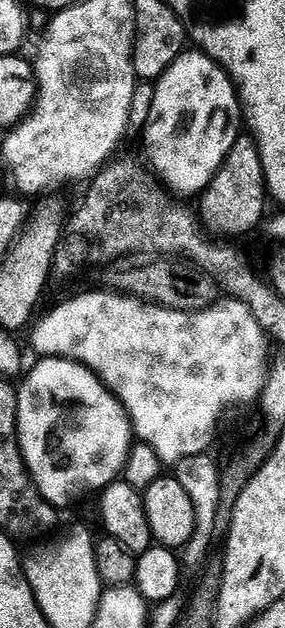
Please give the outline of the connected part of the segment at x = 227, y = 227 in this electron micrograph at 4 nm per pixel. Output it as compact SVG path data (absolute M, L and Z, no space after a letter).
M245 137L233 139L233 146L221 168L200 195L200 221L203 227L215 235L229 236L234 240L238 240L241 234L250 234L254 229L257 231L263 225L262 213L266 210L266 202L268 203L264 195L262 161L258 156L257 145L253 137Z

